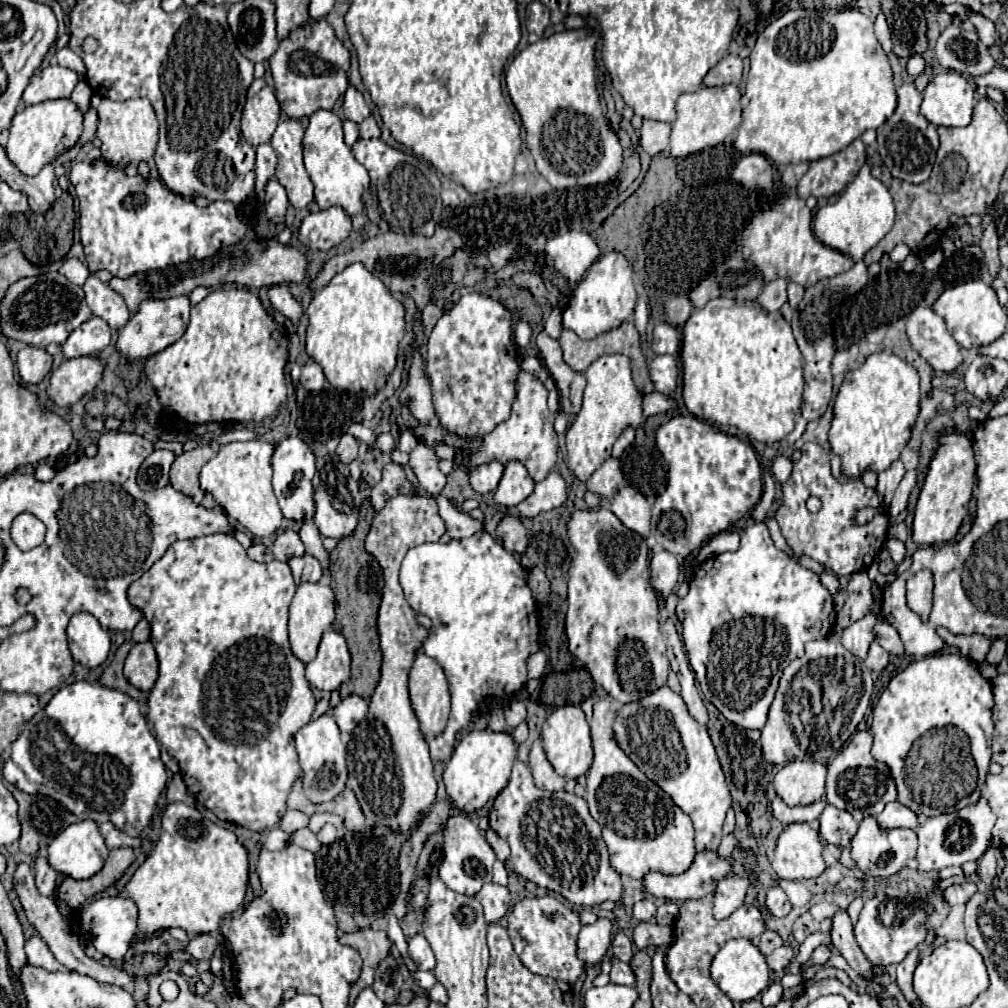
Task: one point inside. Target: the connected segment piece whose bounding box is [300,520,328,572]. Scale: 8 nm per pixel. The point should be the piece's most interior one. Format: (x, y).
(309, 533)

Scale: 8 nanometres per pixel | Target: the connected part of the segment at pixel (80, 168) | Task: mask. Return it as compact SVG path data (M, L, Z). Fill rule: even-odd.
M104 160L76 162L70 182L80 200L80 236L88 268L94 274L108 270L116 278L130 278L190 258L204 260L220 248L240 242L248 230L232 202L212 202L200 208L168 190L160 180L144 182L142 176L128 176Z

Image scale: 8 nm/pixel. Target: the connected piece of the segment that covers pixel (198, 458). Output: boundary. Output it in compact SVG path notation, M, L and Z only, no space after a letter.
M198 446L178 456L170 470L170 484L178 492L190 496L196 504L200 504L204 498L204 490L200 490L200 484L198 484L198 474L200 474L200 468L210 458L214 458L214 450L210 446Z

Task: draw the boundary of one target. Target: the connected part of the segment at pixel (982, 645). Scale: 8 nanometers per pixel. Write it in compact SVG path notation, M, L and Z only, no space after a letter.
M938 628L938 634L948 642L948 644L954 644L960 654L964 654L964 658L968 658L972 664L982 664L986 654L988 654L988 648L990 648L990 640L980 636L980 634L974 634L974 636L952 636L946 628Z

